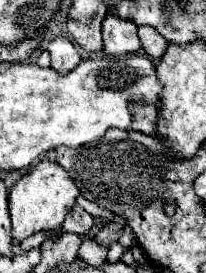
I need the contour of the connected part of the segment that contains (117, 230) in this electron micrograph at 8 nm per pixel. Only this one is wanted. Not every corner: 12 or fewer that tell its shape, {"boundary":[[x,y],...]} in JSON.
{"boundary":[[116,216],[96,236],[94,242],[110,248],[118,242],[126,220]]}

